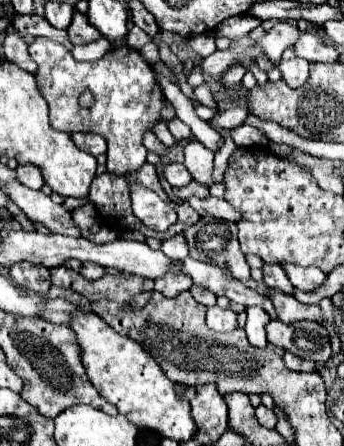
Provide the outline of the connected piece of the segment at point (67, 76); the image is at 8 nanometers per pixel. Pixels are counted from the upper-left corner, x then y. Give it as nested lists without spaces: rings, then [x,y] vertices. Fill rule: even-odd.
[[[35,39],[33,45],[29,45],[29,55],[37,63],[37,89],[49,105],[51,127],[65,133],[89,131],[103,135],[109,145],[107,171],[115,175],[137,171],[145,163],[147,155],[147,149],[143,147],[143,133],[163,119],[161,109],[165,107],[165,97],[155,81],[155,73],[151,65],[141,59],[139,51],[123,45],[107,51],[101,59],[87,63],[75,61],[73,55],[55,41]],[[85,89],[89,89],[95,97],[95,105],[91,109],[83,109],[79,105],[79,95]]]

